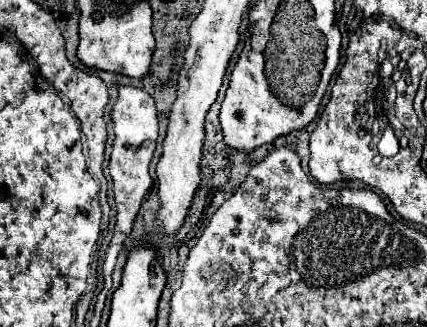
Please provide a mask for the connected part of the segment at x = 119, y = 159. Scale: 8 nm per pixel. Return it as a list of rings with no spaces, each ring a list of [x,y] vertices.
[[[121,86],[119,88],[119,100],[111,112],[111,122],[113,122],[115,142],[113,142],[113,152],[111,152],[111,160],[109,160],[109,174],[113,178],[113,192],[115,192],[115,204],[117,204],[117,226],[115,226],[115,234],[113,234],[111,246],[109,246],[107,256],[105,256],[105,264],[103,264],[105,288],[111,288],[111,272],[113,272],[117,254],[123,246],[123,240],[131,232],[133,220],[139,212],[139,206],[145,198],[145,192],[151,186],[151,178],[149,178],[147,168],[151,164],[155,144],[157,144],[157,108],[155,108],[153,98],[147,92],[143,92],[141,88]]]

